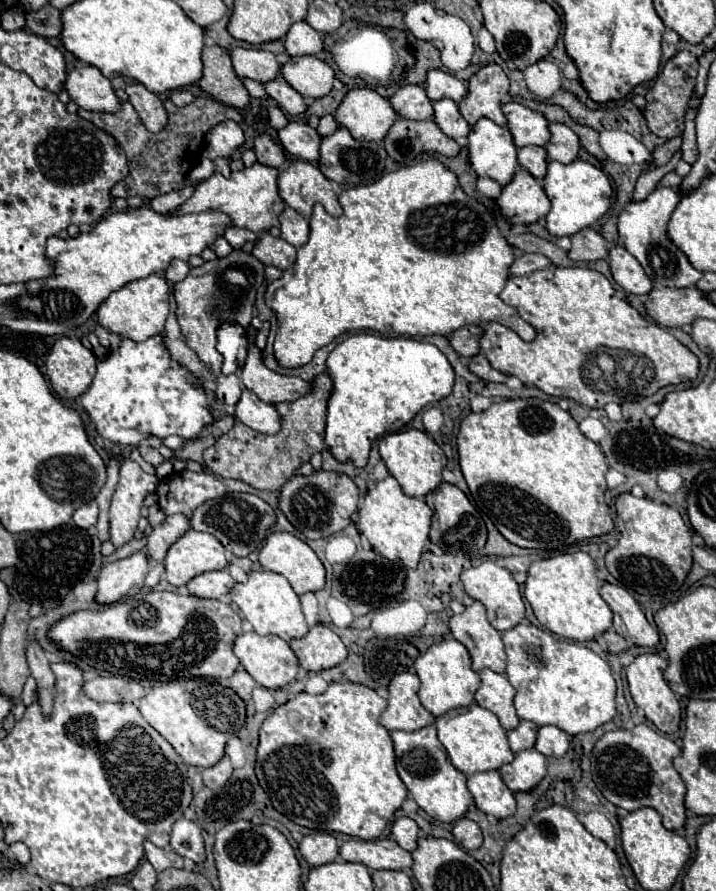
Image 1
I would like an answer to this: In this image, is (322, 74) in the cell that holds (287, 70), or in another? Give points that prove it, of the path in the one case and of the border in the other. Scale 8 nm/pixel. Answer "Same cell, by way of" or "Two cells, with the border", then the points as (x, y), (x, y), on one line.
Same cell, by way of (305, 71)

